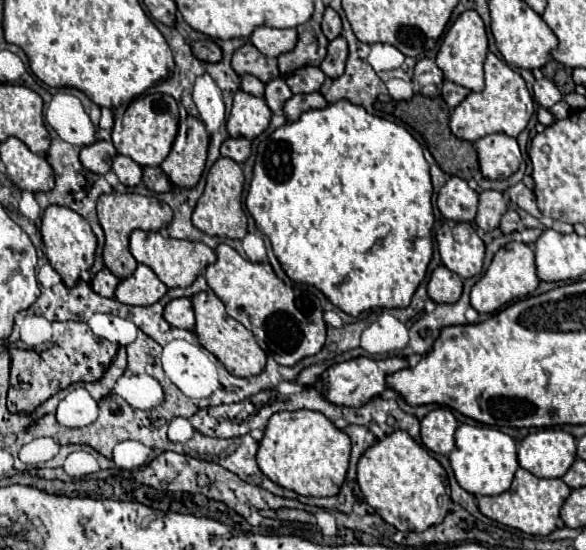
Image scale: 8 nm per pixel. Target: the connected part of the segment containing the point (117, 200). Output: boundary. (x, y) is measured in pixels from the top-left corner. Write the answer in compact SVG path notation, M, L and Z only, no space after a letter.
M103 194L97 202L97 214L99 214L99 224L105 230L105 248L103 248L105 266L119 280L129 278L137 268L137 260L133 260L133 256L129 252L129 234L135 228L161 230L173 218L173 210L167 204L159 202L157 198L139 196L139 194Z

